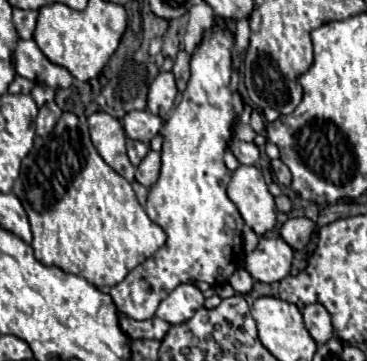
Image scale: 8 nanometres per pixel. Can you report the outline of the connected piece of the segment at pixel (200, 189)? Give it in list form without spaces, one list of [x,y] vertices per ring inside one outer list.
[[[218,23],[194,49],[190,55],[188,87],[160,133],[164,139],[162,169],[158,181],[150,187],[146,213],[164,229],[168,241],[150,259],[132,269],[122,283],[110,289],[118,311],[132,319],[144,321],[154,317],[162,301],[162,289],[168,293],[188,281],[224,285],[232,273],[244,265],[246,255],[240,239],[244,221],[226,195],[232,171],[224,165],[232,127],[244,111],[242,97],[230,89],[234,39],[234,33]]]

